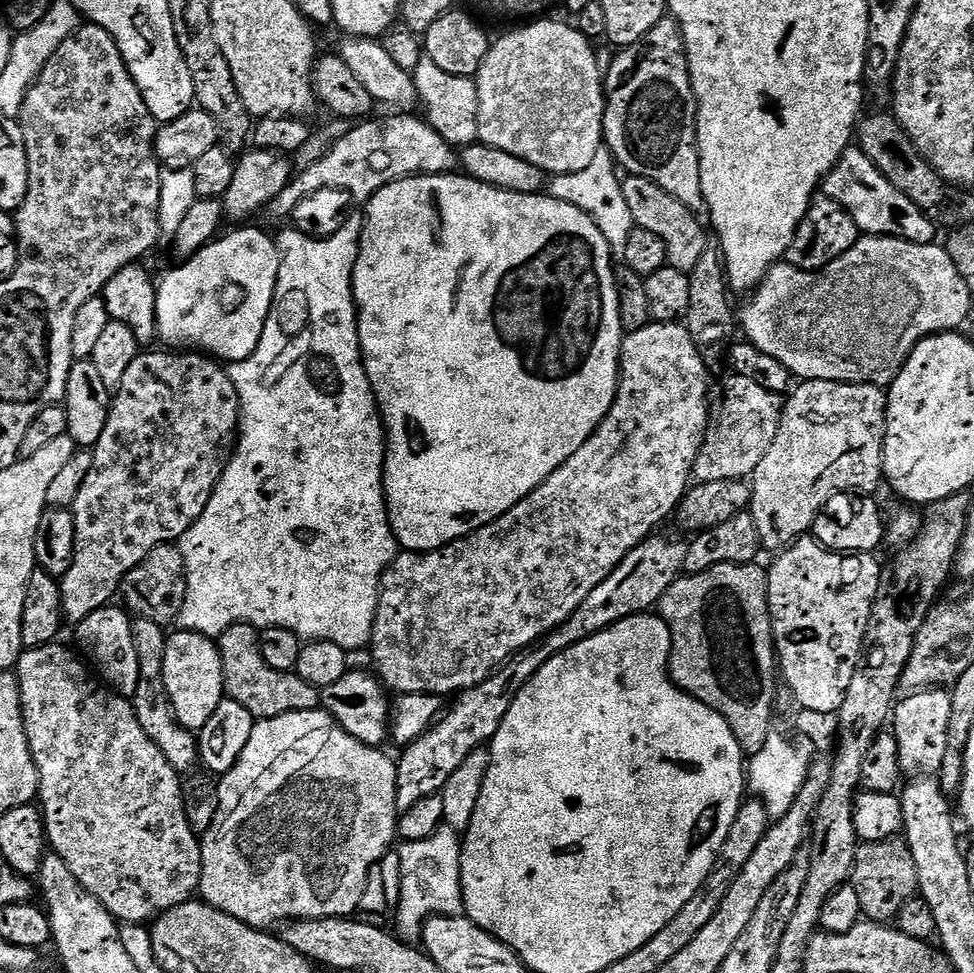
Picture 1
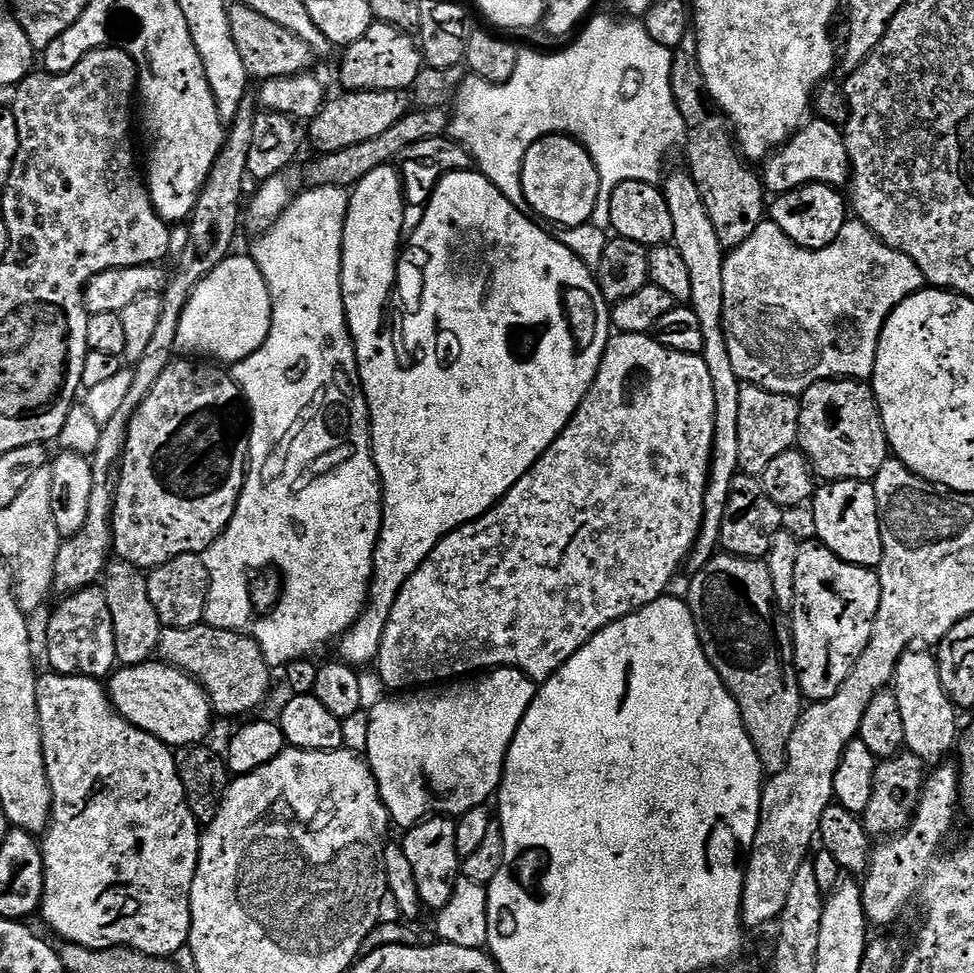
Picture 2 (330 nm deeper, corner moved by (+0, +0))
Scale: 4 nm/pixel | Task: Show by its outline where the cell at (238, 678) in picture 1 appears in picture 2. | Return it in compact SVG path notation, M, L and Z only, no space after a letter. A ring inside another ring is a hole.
M203 622L195 624L192 628L164 628L160 633L155 655L171 668L178 668L197 681L208 695L208 701L212 704L213 713L217 717L244 715L247 717L252 714L247 712L254 711L267 698L268 687L272 684L273 673L270 671L270 666L264 660L260 647L249 636L225 628L214 628Z

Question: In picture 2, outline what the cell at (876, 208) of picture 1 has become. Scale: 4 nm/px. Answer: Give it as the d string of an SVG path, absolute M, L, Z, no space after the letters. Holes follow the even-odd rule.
M819 118L809 119L783 148L768 157L762 168L765 189L772 194L789 192L803 184L828 184L840 190L843 184L845 187L849 183L851 174L852 164L848 161L843 131L837 125Z

